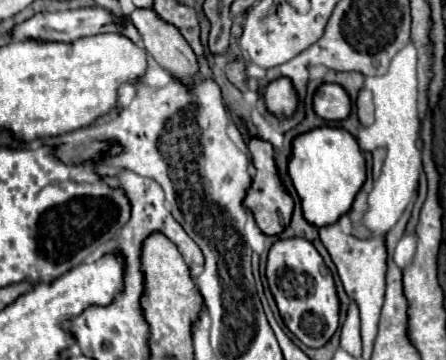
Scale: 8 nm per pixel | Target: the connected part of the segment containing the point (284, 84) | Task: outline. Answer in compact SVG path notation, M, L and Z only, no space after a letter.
M277 78L273 80L265 92L265 102L267 102L267 108L275 114L275 116L291 116L295 112L295 106L297 106L297 96L295 96L295 90L291 86L291 80L289 78Z

